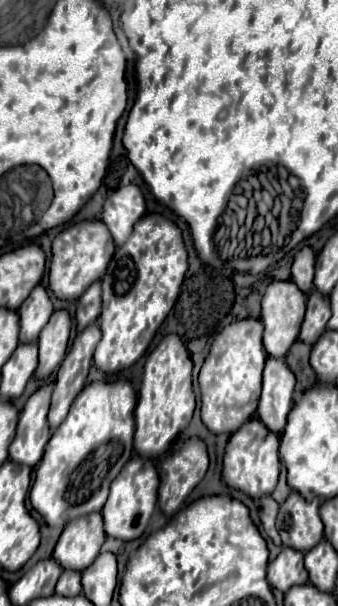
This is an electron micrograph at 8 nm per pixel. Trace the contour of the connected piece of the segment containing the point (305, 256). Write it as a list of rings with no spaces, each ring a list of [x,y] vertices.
[[[302,248],[292,264],[292,282],[298,284],[298,288],[306,294],[310,294],[314,290],[314,284],[312,284],[312,278],[314,278],[314,252],[312,248]]]

